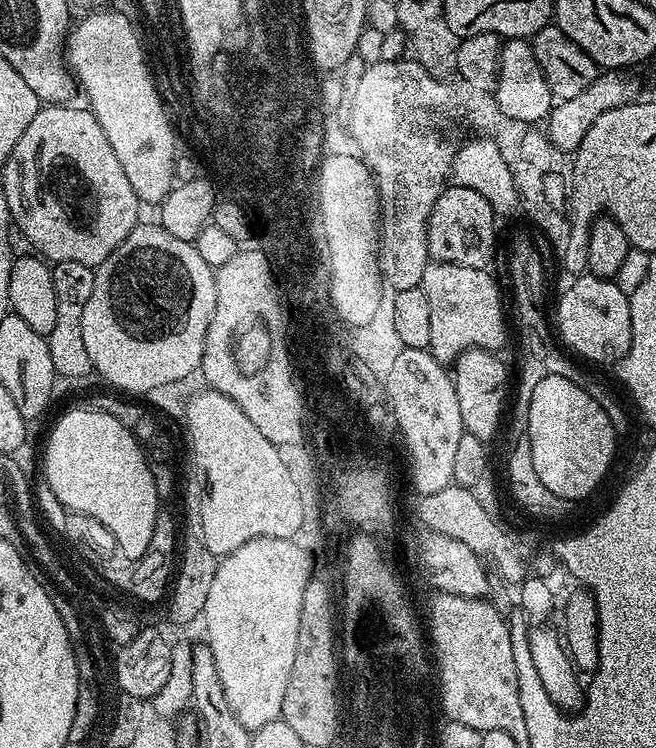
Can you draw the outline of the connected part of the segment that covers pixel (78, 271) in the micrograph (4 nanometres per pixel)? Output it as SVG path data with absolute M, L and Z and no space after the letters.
M55 261L51 265L54 278L54 298L58 302L58 315L54 330L47 336L50 362L54 362L57 377L68 380L80 380L87 372L93 371L90 354L86 354L86 345L82 343L82 310L86 310L86 301L94 291L96 273L93 265L82 262Z

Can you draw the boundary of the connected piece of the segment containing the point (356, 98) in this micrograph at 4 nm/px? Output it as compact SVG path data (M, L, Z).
M413 58L379 60L377 64L367 65L352 98L352 128L361 145L358 154L365 161L371 161L379 176L380 279L396 293L419 288L422 274L430 263L428 215L434 202L438 202L444 193L452 159L456 157L457 145L451 144L436 129L436 120L432 117L432 108L440 108L447 100L449 102L449 85L443 79L433 77Z

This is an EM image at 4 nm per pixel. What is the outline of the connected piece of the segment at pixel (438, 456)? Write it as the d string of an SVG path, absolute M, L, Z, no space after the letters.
M405 348L395 359L390 378L383 386L388 397L388 407L392 410L395 431L400 431L400 440L404 443L404 456L408 459L408 476L416 487L417 493L433 496L438 490L446 490L454 483L454 457L458 451L458 438L464 436L462 410L458 410L458 394L452 384L452 378L445 365L432 357L427 348Z

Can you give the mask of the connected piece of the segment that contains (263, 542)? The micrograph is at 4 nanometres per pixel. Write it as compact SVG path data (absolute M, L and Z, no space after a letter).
M259 536L246 542L218 564L208 599L201 614L206 630L206 645L213 654L219 681L231 710L249 732L279 719L287 679L294 666L298 644L298 625L301 617L302 596L314 573L312 558L295 539Z

